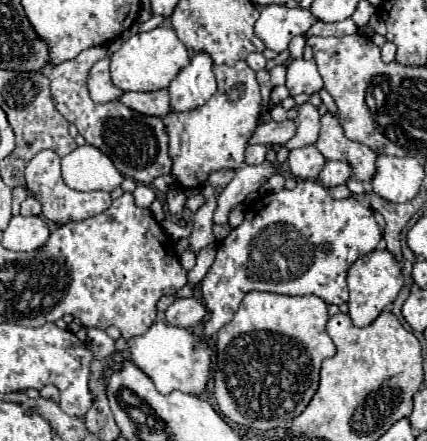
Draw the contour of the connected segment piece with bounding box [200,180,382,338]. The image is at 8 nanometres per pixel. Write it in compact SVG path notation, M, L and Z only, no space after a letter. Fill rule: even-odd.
M302 180L294 190L266 194L246 208L244 222L234 228L216 248L216 258L202 280L202 298L208 308L204 336L210 338L226 326L244 294L252 290L304 296L314 294L326 304L340 306L348 300L346 272L364 254L372 252L382 238L382 228L370 206L354 196L334 200L324 186ZM292 222L320 222L320 238L304 236Z

